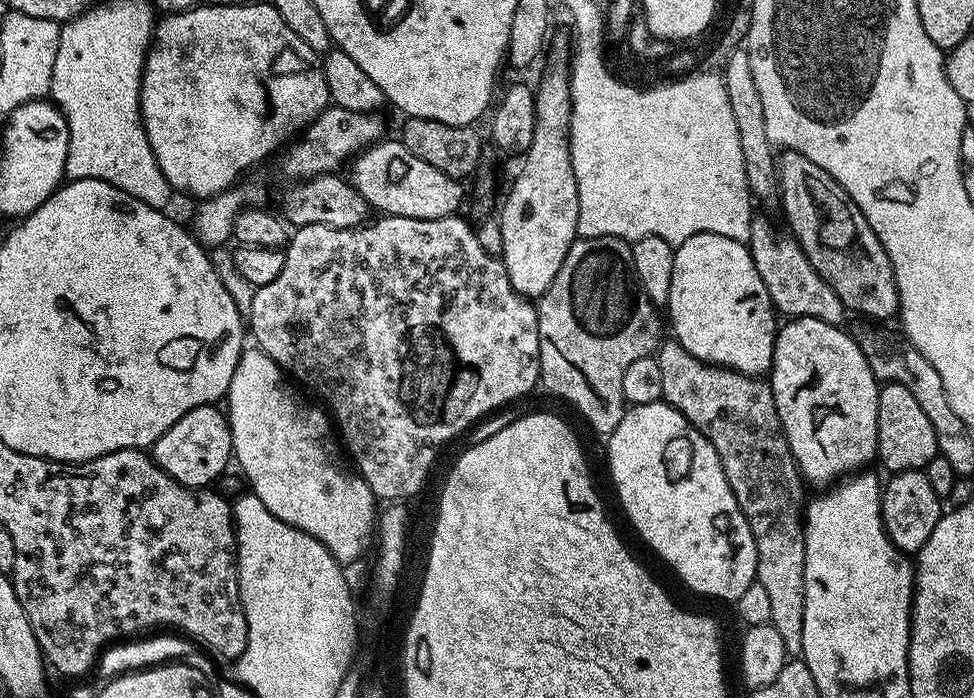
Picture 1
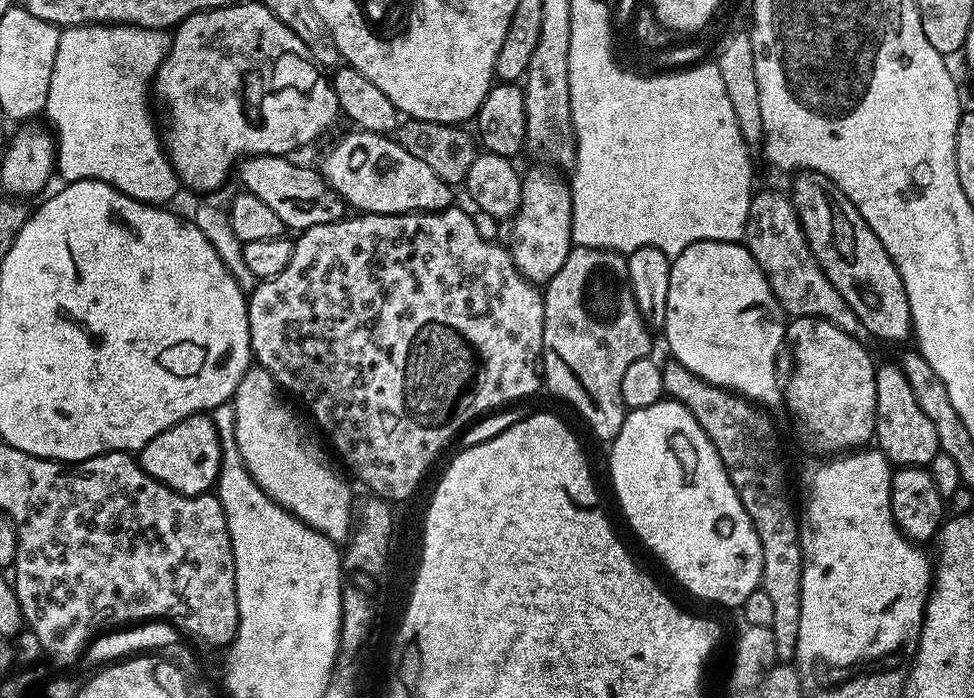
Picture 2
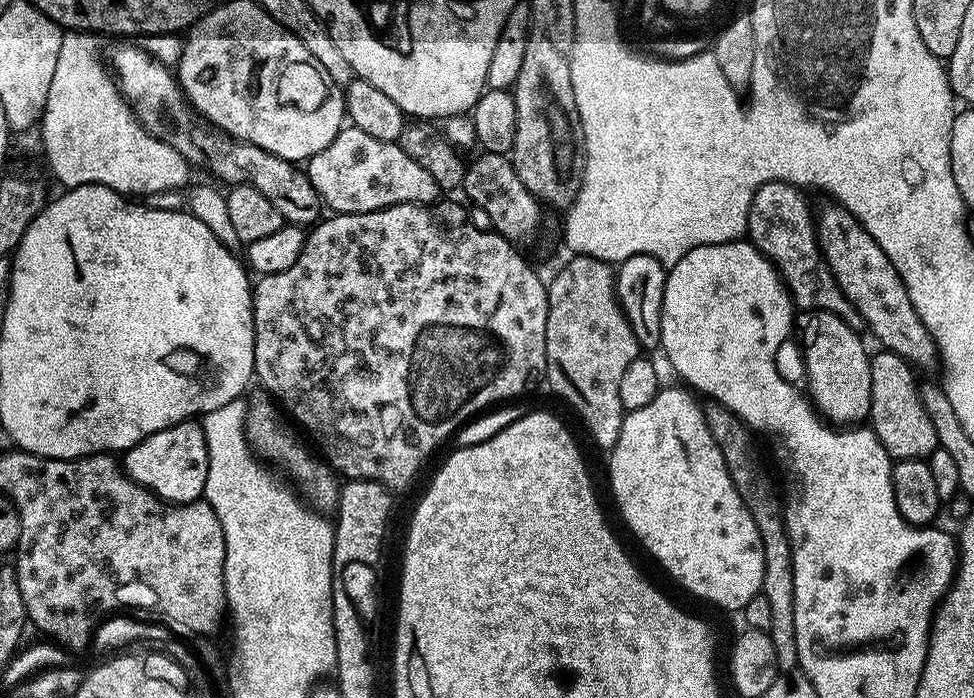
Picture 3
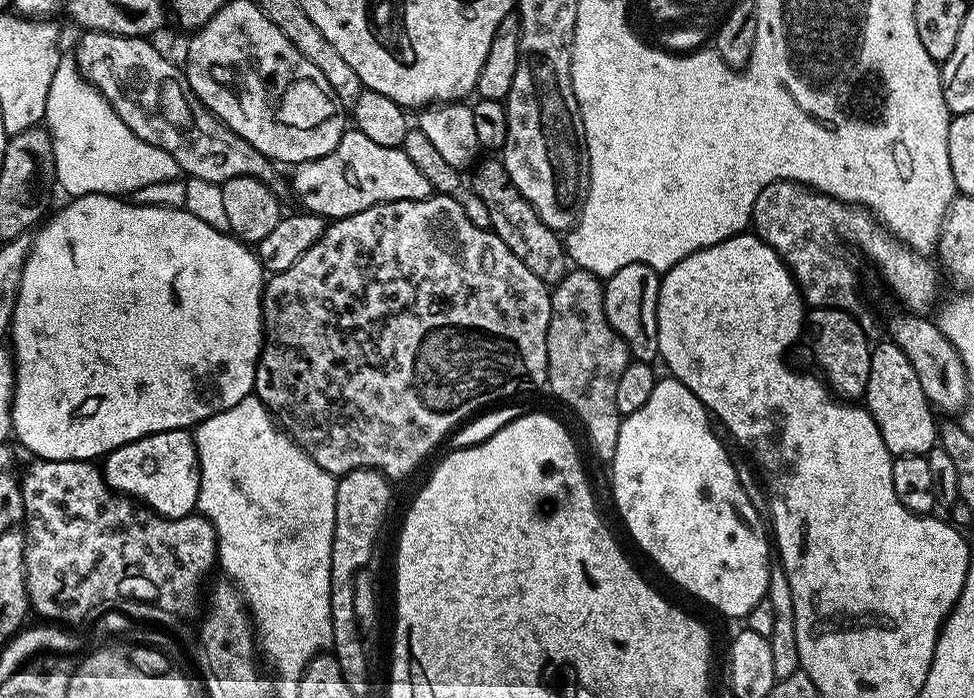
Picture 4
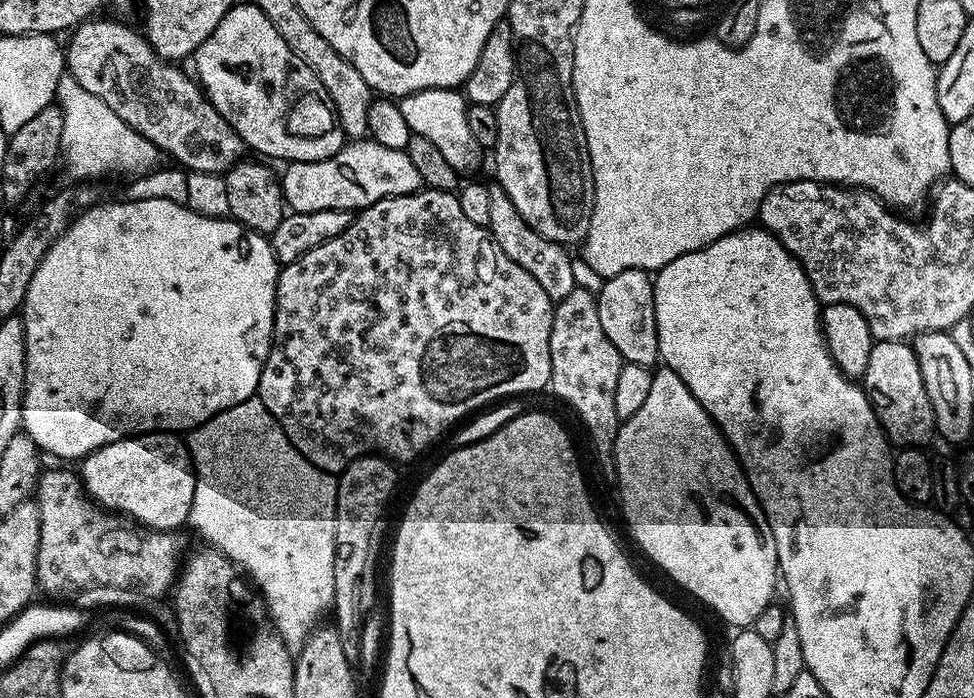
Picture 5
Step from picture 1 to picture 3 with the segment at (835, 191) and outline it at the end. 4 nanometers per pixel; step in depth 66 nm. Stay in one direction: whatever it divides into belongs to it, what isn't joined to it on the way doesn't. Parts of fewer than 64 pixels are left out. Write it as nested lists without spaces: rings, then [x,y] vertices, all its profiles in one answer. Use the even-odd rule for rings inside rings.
[[[827,203],[818,208],[814,216],[816,239],[824,263],[839,282],[842,294],[856,307],[856,314],[863,318],[867,331],[872,331],[887,351],[898,354],[917,369],[932,368],[935,364],[937,367],[934,338],[930,330],[926,330],[918,310],[914,310],[908,288],[896,273],[896,267],[886,258],[878,242],[870,238],[863,224],[840,204]]]

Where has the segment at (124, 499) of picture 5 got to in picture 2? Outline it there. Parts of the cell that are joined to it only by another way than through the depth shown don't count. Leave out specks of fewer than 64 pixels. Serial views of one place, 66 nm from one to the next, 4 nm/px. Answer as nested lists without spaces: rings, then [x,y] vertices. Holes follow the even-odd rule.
[[[197,414],[187,416],[182,422],[170,426],[170,430],[158,434],[158,438],[146,442],[146,446],[138,453],[138,463],[146,474],[150,474],[150,478],[162,482],[171,492],[177,492],[183,496],[202,496],[213,491],[216,479],[220,477],[221,456],[220,435],[211,415]]]

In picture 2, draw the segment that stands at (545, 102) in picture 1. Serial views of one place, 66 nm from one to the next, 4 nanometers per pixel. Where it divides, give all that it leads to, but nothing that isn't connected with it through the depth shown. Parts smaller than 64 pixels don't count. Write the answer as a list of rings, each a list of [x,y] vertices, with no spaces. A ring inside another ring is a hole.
[[[548,166],[532,167],[536,168],[523,173],[521,204],[510,221],[510,227],[512,227],[510,251],[512,261],[515,262],[520,274],[527,280],[531,280],[533,285],[544,286],[554,278],[554,274],[558,274],[558,270],[562,270],[562,262],[566,262],[566,258],[572,253],[574,247],[572,242],[572,190],[569,181],[565,177],[563,180],[560,177],[563,175],[559,171]]]

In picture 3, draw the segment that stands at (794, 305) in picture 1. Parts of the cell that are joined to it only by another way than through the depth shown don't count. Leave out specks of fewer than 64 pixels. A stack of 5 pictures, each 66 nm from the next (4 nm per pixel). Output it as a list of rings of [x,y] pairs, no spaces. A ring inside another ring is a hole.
[[[780,180],[763,184],[750,202],[747,239],[772,261],[797,309],[805,308],[808,314],[829,312],[842,318],[842,322],[846,322],[846,326],[853,328],[857,334],[863,333],[866,328],[863,318],[856,314],[856,307],[848,301],[846,294],[842,294],[839,282],[820,254],[814,208],[808,205],[803,194],[797,185],[783,184]]]

